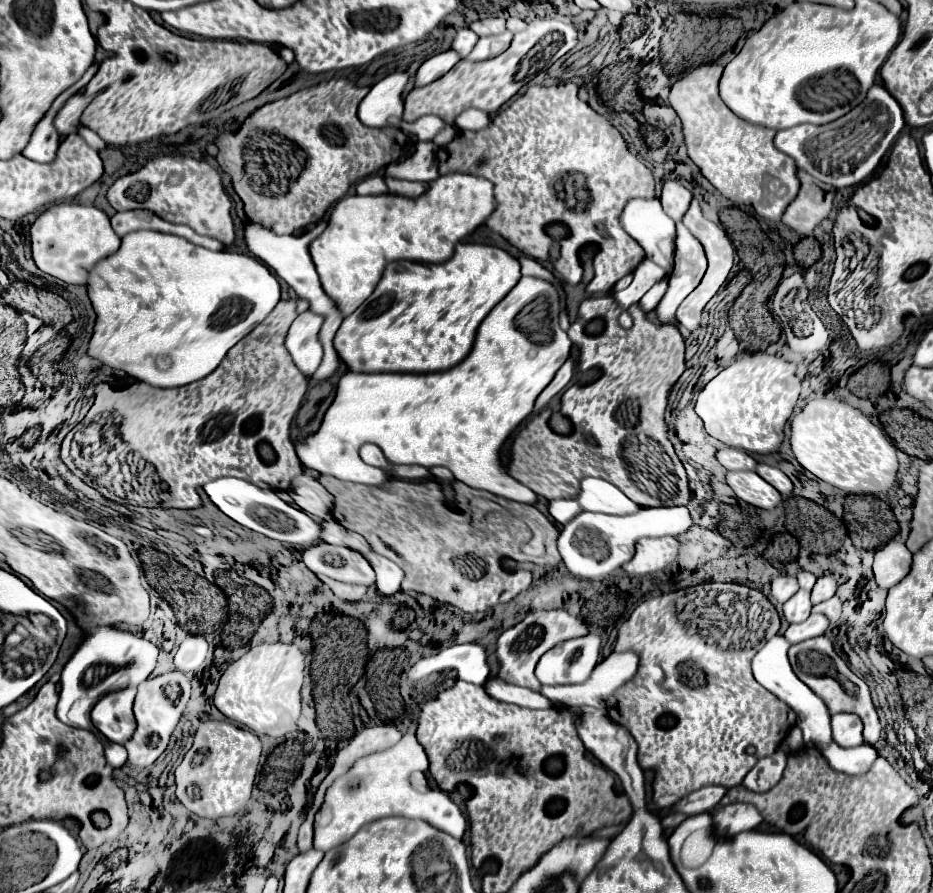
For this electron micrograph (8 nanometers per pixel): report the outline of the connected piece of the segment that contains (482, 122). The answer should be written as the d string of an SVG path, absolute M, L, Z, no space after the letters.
M465 109L457 119L455 119L455 125L459 129L471 129L471 131L479 131L483 127L487 127L491 123L491 115L487 111L481 111L481 109Z

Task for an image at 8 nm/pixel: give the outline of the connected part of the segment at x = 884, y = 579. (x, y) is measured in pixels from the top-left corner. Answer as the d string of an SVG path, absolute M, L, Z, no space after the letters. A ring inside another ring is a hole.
M889 541L889 545L881 547L875 553L873 563L877 585L881 589L891 589L893 585L897 585L911 571L911 557L913 553L905 547L905 543Z

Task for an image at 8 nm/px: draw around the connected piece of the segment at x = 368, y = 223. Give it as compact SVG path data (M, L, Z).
M449 173L441 175L437 181L429 183L429 189L421 197L401 197L401 195L375 195L375 197L361 197L361 195L347 195L343 197L331 211L327 229L311 243L311 257L321 277L325 293L335 301L341 315L349 315L361 305L375 289L377 281L387 263L409 259L419 263L443 263L453 255L455 245L469 233L473 233L479 225L495 209L495 195L493 183L485 177L475 177L469 173Z

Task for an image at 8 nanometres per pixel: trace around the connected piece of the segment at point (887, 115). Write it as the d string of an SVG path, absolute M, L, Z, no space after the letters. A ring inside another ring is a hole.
M873 85L873 89L869 89L865 101L857 109L849 111L845 117L833 123L827 123L823 127L803 123L791 129L777 131L775 147L787 153L789 157L793 157L797 167L805 169L807 173L813 173L819 181L843 189L843 187L859 185L867 177L871 177L871 173L881 163L883 155L893 147L903 125L905 119L899 103L889 95L885 87ZM859 137L861 137L861 145L857 145ZM855 151L861 151L861 157L855 157ZM839 153L841 157L837 157Z

